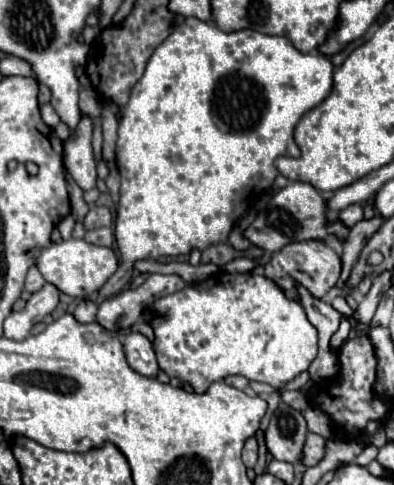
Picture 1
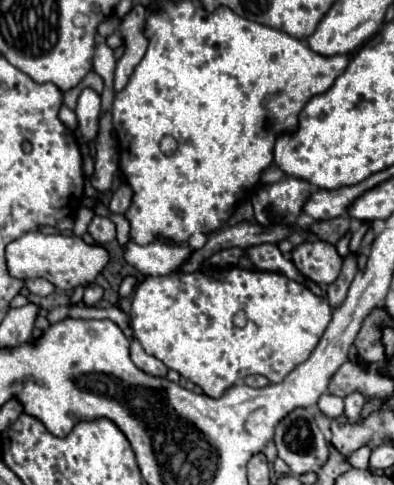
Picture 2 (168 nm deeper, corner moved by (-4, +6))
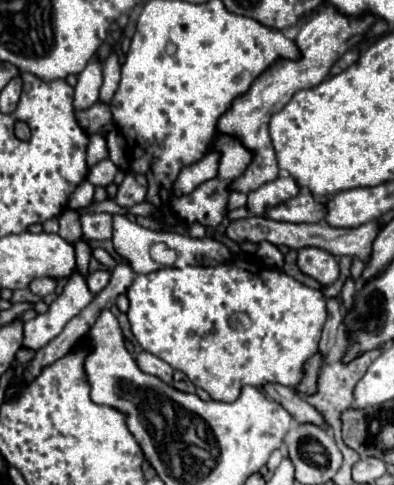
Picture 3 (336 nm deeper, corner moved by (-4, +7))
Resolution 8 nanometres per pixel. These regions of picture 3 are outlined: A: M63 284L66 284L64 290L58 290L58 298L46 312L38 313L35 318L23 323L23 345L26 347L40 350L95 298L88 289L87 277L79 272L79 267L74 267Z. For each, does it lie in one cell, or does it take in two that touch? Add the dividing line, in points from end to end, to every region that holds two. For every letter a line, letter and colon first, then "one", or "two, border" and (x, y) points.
A: one

